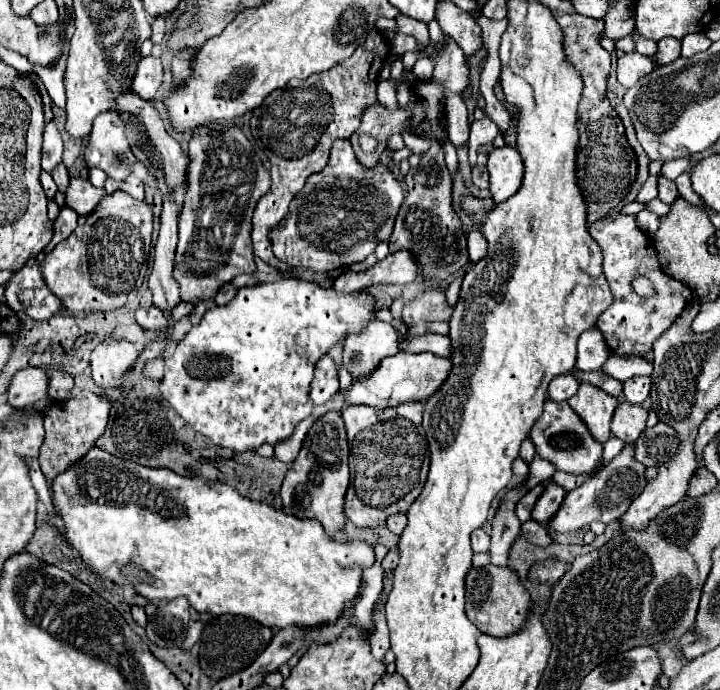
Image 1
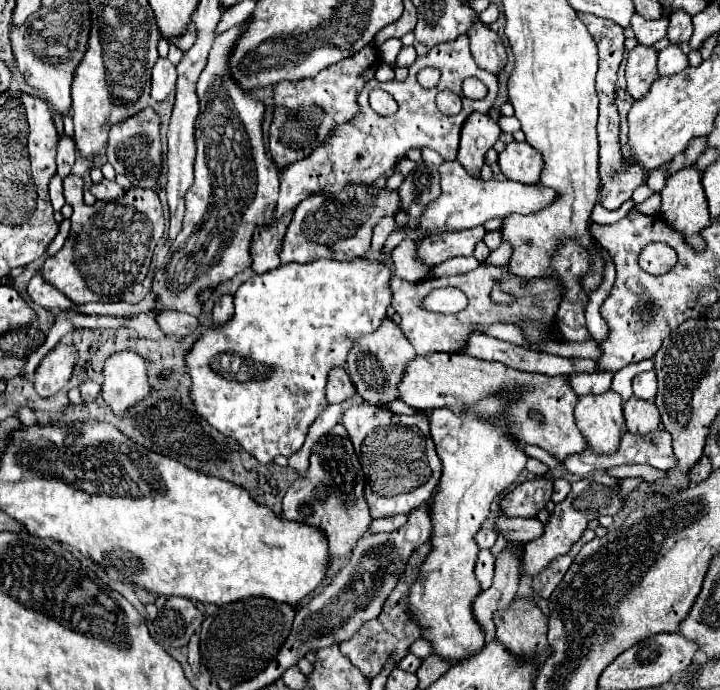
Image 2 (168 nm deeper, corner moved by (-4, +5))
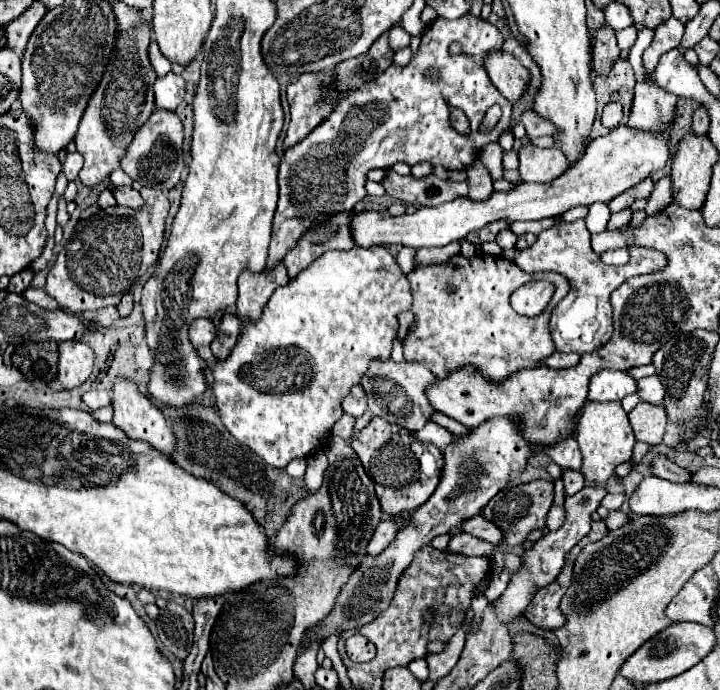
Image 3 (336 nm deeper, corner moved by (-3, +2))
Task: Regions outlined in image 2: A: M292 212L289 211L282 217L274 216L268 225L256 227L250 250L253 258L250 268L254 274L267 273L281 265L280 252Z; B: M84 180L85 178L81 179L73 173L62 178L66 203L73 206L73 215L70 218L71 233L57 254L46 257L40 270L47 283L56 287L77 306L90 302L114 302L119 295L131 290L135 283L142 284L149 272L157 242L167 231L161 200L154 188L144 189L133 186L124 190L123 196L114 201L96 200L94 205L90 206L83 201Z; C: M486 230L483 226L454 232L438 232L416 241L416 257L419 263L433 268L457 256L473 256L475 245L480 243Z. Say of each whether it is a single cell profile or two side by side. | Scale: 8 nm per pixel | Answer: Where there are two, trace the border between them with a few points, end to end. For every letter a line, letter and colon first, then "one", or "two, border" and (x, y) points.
A: one
B: one
C: one

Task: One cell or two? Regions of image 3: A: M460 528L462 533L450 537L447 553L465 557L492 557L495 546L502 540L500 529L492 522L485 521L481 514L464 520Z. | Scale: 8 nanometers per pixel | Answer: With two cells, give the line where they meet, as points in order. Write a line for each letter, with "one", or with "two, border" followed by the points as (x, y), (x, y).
A: two, border (462, 532), (480, 537), (494, 546)

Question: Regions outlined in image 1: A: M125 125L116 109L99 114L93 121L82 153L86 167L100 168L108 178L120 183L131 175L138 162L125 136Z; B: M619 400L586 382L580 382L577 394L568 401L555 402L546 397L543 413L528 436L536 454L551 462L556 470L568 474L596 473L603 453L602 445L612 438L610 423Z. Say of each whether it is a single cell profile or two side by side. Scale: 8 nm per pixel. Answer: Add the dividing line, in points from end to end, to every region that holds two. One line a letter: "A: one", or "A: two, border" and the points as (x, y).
A: one
B: two, border (568, 401), (568, 405), (584, 423), (589, 433), (602, 444)

